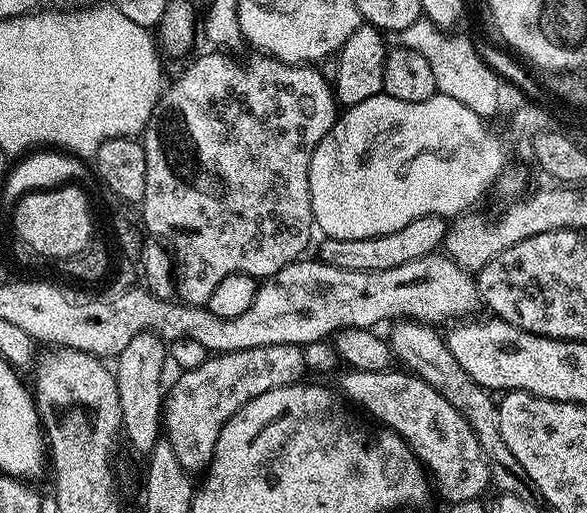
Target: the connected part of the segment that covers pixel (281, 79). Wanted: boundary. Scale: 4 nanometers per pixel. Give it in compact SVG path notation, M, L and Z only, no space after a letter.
M219 49L208 50L208 55L189 64L179 75L175 84L168 86L159 96L157 105L143 131L141 142L145 153L145 193L141 204L141 223L148 236L165 241L175 266L175 289L182 302L193 307L202 307L213 297L213 289L225 281L230 275L252 275L256 281L276 275L285 265L295 262L304 254L303 251L311 243L313 232L313 209L309 197L309 165L313 157L313 149L333 129L335 120L341 114L332 84L322 75L315 65L282 63L270 55L255 53L247 64L238 63L234 54L224 53Z

